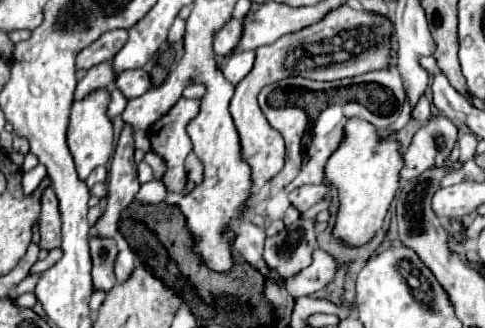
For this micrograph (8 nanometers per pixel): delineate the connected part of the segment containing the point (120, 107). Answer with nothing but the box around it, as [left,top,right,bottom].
[107,82,127,118]

